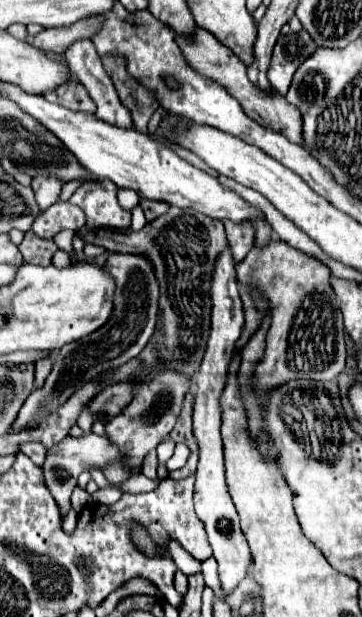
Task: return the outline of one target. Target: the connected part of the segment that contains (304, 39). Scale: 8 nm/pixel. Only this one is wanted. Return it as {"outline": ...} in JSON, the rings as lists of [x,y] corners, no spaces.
{"outline":[[[301,31],[299,35],[289,33],[289,35],[279,37],[279,41],[273,49],[271,65],[267,69],[267,79],[279,95],[285,95],[285,91],[289,89],[289,83],[293,79],[293,73],[315,49],[317,49],[317,45],[313,43],[313,39],[309,39],[309,35],[305,31]]]}

